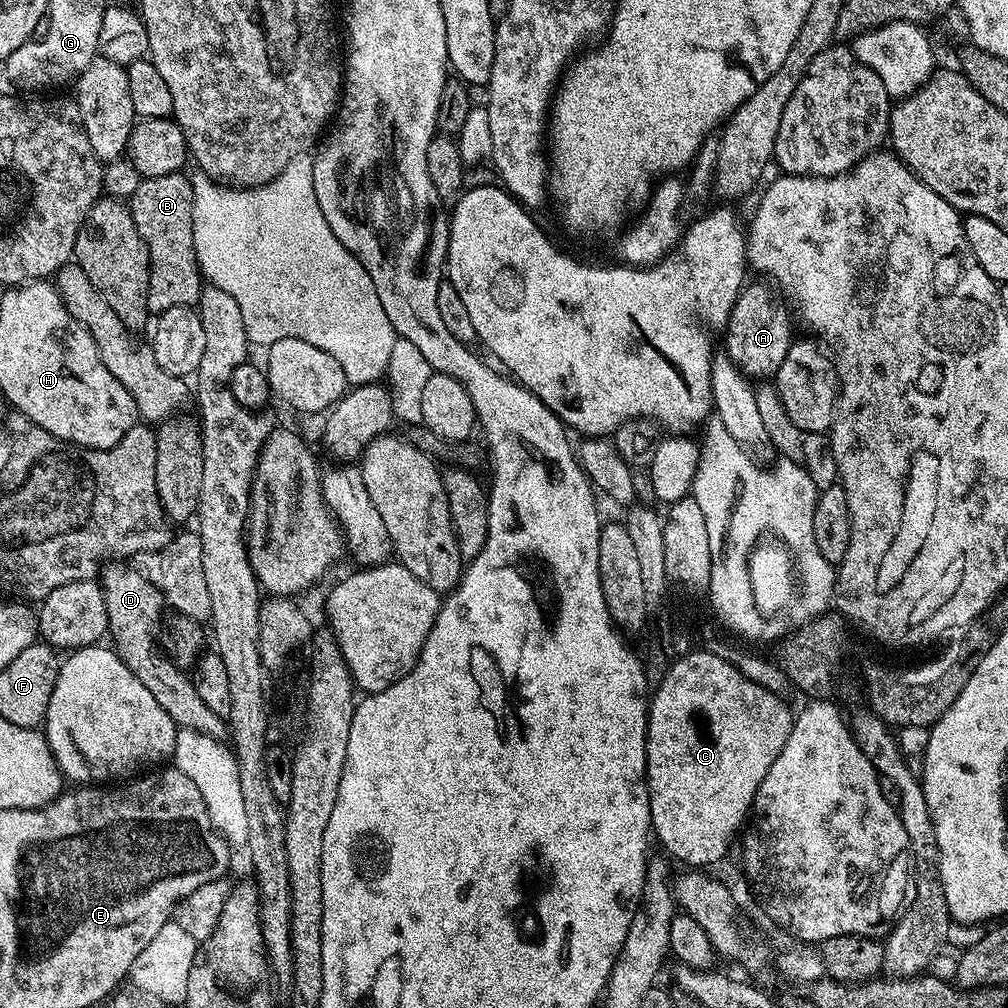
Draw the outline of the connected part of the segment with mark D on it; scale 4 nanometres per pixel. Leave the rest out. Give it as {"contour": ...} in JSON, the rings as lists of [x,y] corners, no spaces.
{"contour":[[[112,562],[103,569],[102,575],[99,577],[98,583],[104,589],[104,601],[106,602],[106,614],[108,615],[108,632],[110,633],[111,643],[114,650],[120,656],[120,660],[134,674],[134,678],[138,678],[138,682],[142,682],[142,686],[146,686],[146,690],[150,690],[150,694],[157,699],[158,704],[162,706],[162,710],[170,715],[172,721],[177,727],[198,730],[207,736],[214,737],[215,740],[223,741],[229,735],[227,721],[220,715],[214,714],[206,702],[198,695],[198,690],[194,690],[192,685],[192,677],[185,669],[179,668],[175,662],[168,657],[159,647],[152,648],[152,643],[157,643],[158,636],[155,636],[156,627],[160,624],[160,615],[166,612],[164,596],[155,588],[152,583],[144,577],[141,572],[137,572],[135,568],[124,562]]]}

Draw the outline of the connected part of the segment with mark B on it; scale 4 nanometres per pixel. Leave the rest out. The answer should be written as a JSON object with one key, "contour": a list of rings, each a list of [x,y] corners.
{"contour":[[[180,172],[141,179],[130,201],[134,226],[148,247],[150,282],[148,283],[149,313],[159,314],[171,308],[187,308],[200,298],[202,277],[194,250],[192,225],[192,182]]]}

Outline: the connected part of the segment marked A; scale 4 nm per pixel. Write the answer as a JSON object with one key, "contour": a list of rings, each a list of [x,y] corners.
{"contour":[[[767,283],[751,284],[740,289],[740,297],[734,302],[728,327],[722,332],[723,351],[749,381],[764,382],[775,377],[778,366],[782,366],[782,358],[786,358],[790,350],[794,340],[794,316],[789,305]]]}

